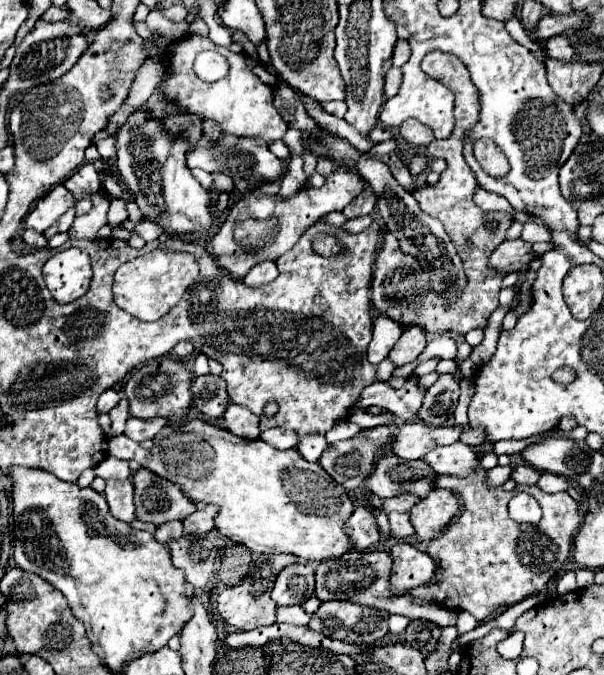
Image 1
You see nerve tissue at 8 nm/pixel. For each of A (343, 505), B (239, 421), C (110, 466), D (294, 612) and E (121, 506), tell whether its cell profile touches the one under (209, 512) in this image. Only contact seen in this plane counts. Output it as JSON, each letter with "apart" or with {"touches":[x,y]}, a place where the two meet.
{"A":{"touches":[216,514]},"B":"apart","C":"apart","D":"apart","E":"apart"}

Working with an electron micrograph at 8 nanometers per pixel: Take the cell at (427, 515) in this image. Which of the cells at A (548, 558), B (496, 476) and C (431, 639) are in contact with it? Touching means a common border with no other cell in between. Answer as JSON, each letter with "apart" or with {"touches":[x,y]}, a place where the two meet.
{"A":{"touches":[457,496]},"B":"apart","C":"apart"}

